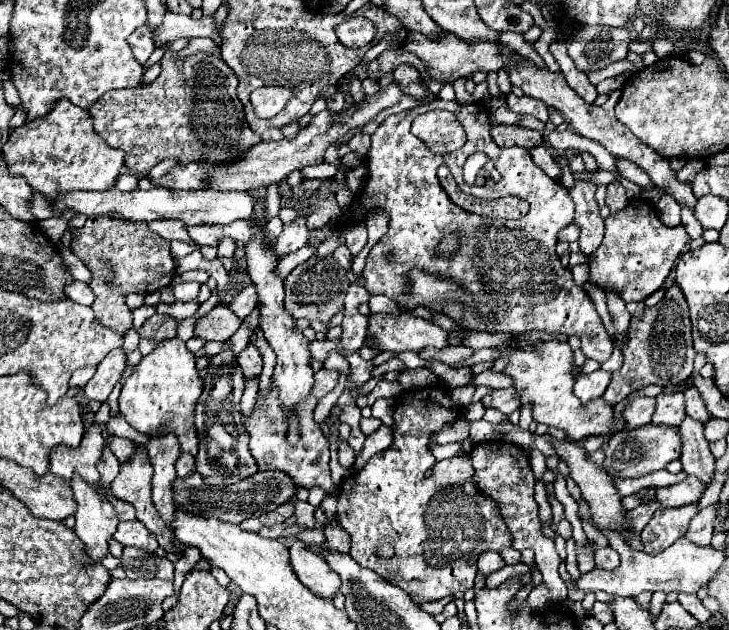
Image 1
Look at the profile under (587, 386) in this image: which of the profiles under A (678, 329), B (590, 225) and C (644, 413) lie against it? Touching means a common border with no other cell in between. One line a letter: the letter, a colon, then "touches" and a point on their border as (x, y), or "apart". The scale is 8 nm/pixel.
A: touches (607, 386)
B: apart
C: apart

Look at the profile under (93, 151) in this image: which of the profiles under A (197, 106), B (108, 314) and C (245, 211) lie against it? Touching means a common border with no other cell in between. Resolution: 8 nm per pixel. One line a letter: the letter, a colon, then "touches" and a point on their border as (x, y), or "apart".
A: touches (105, 140)
B: apart
C: touches (82, 191)

